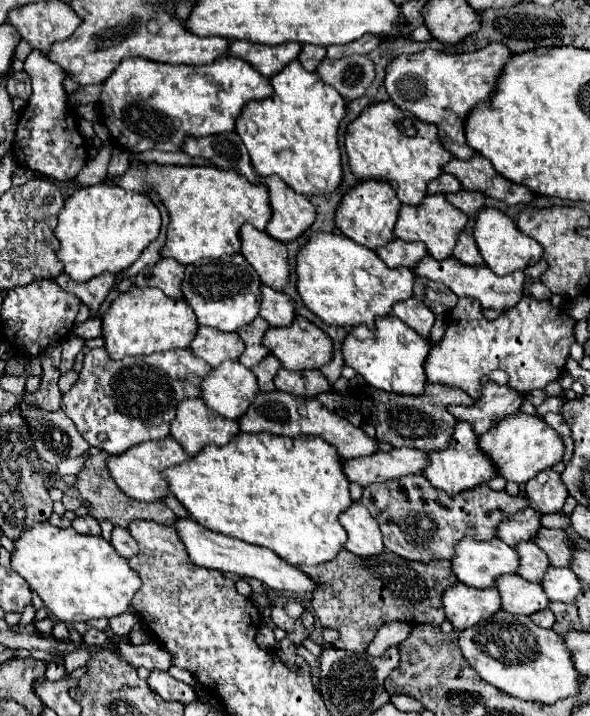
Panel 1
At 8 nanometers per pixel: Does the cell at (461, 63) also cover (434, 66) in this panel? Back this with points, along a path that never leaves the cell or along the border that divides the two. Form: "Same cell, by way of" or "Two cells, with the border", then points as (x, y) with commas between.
Same cell, by way of (458, 66)

